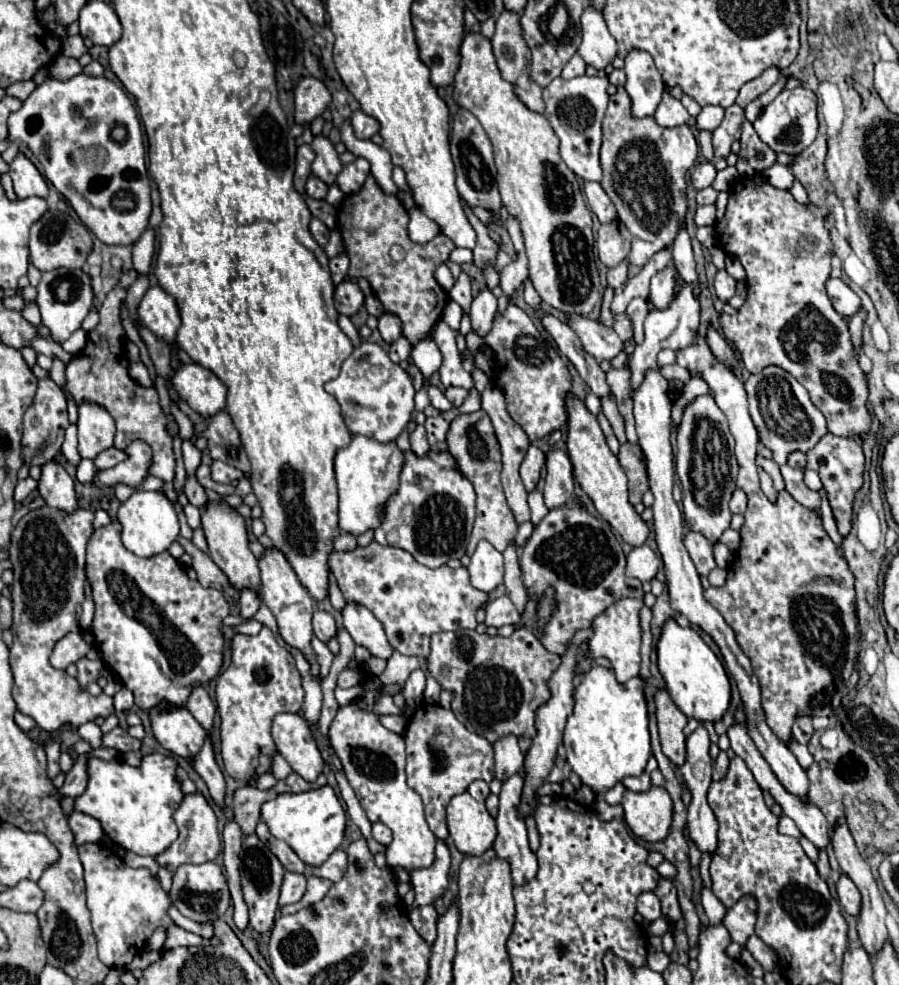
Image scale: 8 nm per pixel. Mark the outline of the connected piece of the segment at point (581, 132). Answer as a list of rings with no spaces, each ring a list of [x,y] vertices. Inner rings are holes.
[[[578,76],[572,80],[556,78],[550,82],[550,86],[544,88],[544,116],[560,140],[560,156],[566,166],[584,180],[600,182],[602,178],[598,150],[602,136],[600,124],[608,104],[608,84],[608,76]]]

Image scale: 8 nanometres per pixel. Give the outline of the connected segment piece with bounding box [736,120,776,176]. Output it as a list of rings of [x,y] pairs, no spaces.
[[[752,122],[742,124],[742,136],[740,136],[742,148],[738,152],[736,170],[740,176],[754,176],[762,170],[770,168],[776,160],[776,152],[770,146],[764,146],[760,138],[756,138],[756,130],[752,130]]]

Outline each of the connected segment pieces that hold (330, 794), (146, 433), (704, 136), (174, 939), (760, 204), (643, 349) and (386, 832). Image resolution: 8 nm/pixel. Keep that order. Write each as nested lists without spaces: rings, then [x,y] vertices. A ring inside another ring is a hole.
[[[328,784],[308,792],[278,794],[274,800],[262,806],[262,818],[268,824],[270,834],[278,840],[284,840],[308,866],[320,866],[326,862],[328,856],[342,844],[346,828],[344,808]]]
[[[132,268],[122,272],[118,286],[114,286],[102,306],[100,306],[100,322],[94,330],[88,332],[88,342],[82,348],[80,354],[72,356],[70,364],[66,366],[66,386],[64,392],[74,398],[74,402],[80,406],[80,402],[96,402],[98,406],[104,406],[108,414],[116,420],[116,448],[128,448],[134,440],[148,442],[152,448],[152,460],[148,474],[156,476],[164,482],[172,482],[174,478],[174,452],[172,452],[172,436],[166,432],[166,418],[158,402],[158,392],[138,386],[130,374],[128,374],[128,354],[124,350],[124,340],[126,332],[122,326],[122,308],[126,300],[126,292],[130,284],[138,278],[140,274]]]
[[[700,130],[700,134],[698,134],[698,146],[700,146],[702,154],[706,156],[706,160],[712,162],[714,160],[714,152],[712,152],[712,132]]]
[[[172,924],[172,926],[168,926],[168,934],[166,934],[166,942],[164,942],[162,950],[170,950],[176,946],[204,946],[204,944],[216,944],[216,942],[218,942],[216,938],[202,940],[200,936],[180,928],[178,924]]]
[[[750,178],[736,182],[730,192],[726,214],[716,222],[716,234],[728,256],[738,258],[748,274],[748,296],[736,316],[720,318],[722,334],[740,352],[748,372],[758,374],[768,364],[788,370],[810,394],[814,406],[826,416],[828,432],[836,436],[860,436],[870,430],[870,416],[866,410],[868,388],[864,372],[852,358],[852,344],[848,324],[832,308],[826,296],[826,280],[830,278],[832,242],[824,226],[826,208],[814,204],[798,204],[788,190],[778,190],[766,180],[760,184]]]
[[[680,282],[680,290],[672,296],[672,302],[668,306],[668,310],[650,310],[646,320],[644,320],[644,342],[634,346],[634,354],[628,360],[628,370],[630,370],[630,396],[634,396],[634,392],[638,390],[640,382],[644,382],[644,374],[648,370],[660,370],[658,362],[656,362],[656,354],[662,348],[672,348],[672,350],[682,350],[692,346],[692,342],[696,340],[700,328],[700,298],[694,294],[692,284],[688,282]]]
[[[380,822],[372,824],[372,836],[374,836],[376,842],[380,842],[380,844],[384,844],[384,846],[388,846],[388,844],[392,842],[392,832],[390,832],[390,828],[384,826],[384,824],[380,824]]]

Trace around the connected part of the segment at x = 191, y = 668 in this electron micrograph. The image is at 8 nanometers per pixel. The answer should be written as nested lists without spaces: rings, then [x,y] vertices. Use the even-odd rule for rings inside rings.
[[[116,520],[94,530],[86,550],[86,574],[92,584],[96,604],[92,620],[94,644],[118,680],[132,690],[134,702],[142,710],[150,710],[162,700],[168,700],[170,706],[184,706],[190,690],[198,684],[206,684],[220,670],[224,646],[220,624],[230,614],[228,602],[220,590],[204,588],[200,582],[190,580],[184,566],[168,552],[152,558],[140,558],[126,550],[120,540],[120,530],[122,526]]]

